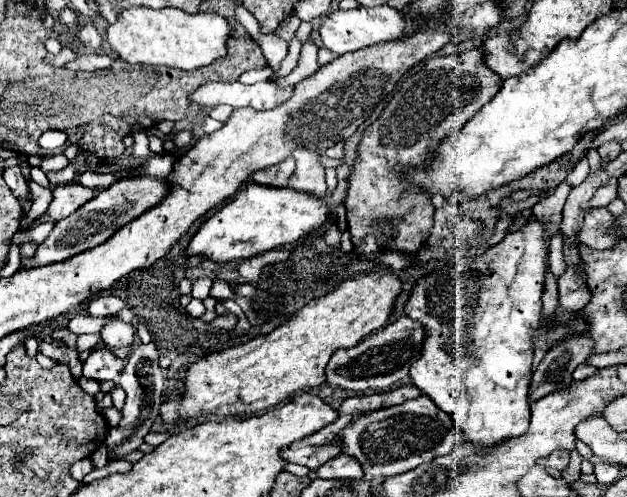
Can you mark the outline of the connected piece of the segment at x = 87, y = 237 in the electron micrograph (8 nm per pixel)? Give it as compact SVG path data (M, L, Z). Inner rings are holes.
M124 178L114 182L110 188L102 190L96 198L80 206L74 214L70 214L64 220L58 220L50 236L44 240L44 244L38 246L38 256L34 256L34 262L30 260L30 264L22 264L22 266L28 268L28 266L44 266L44 264L60 262L80 252L86 252L94 246L104 244L122 226L130 224L150 208L158 206L170 194L170 190L172 184L166 178Z

